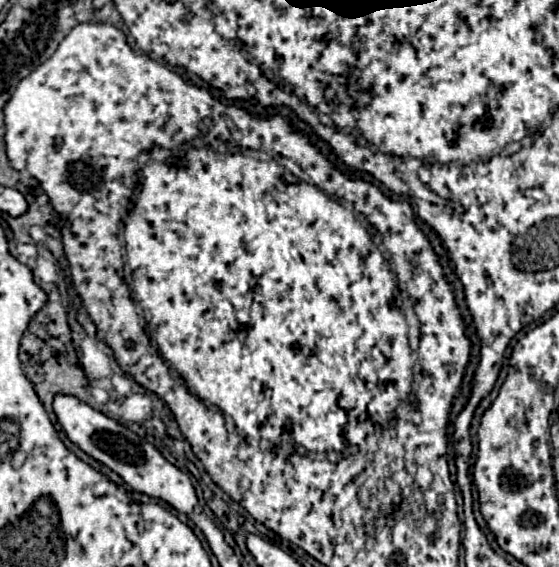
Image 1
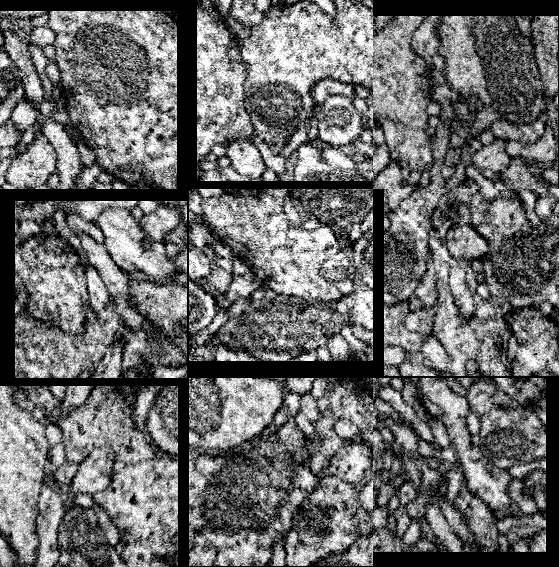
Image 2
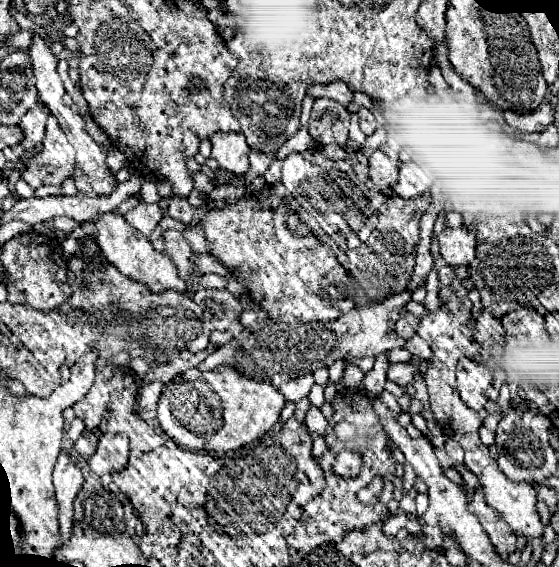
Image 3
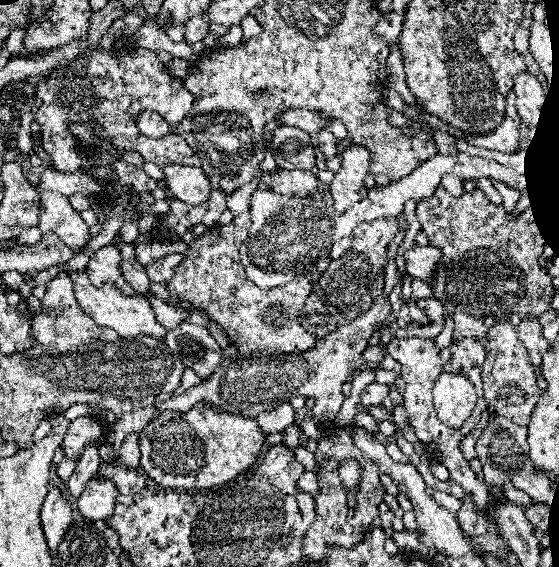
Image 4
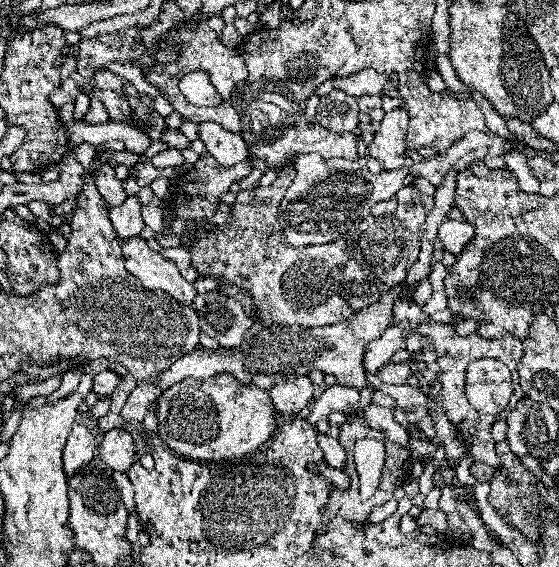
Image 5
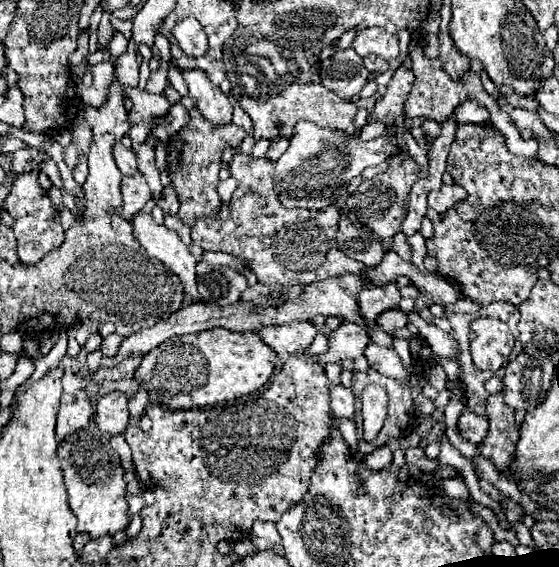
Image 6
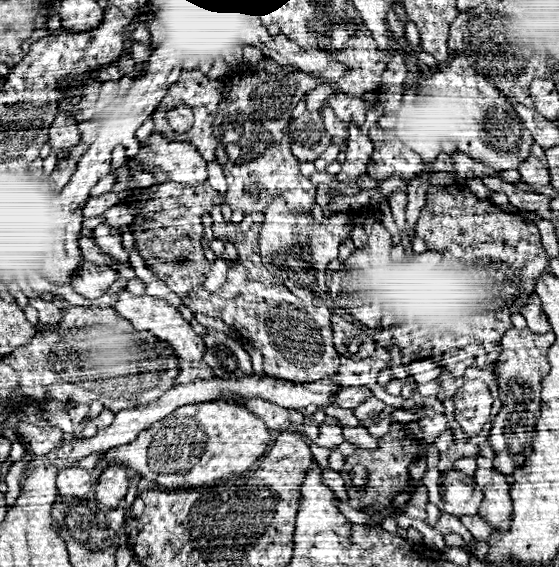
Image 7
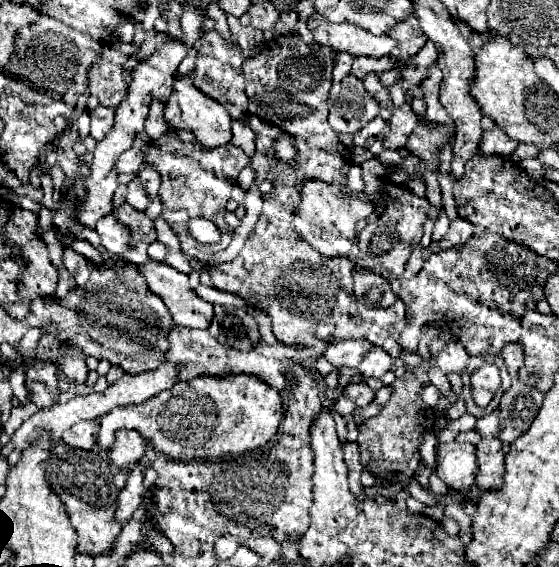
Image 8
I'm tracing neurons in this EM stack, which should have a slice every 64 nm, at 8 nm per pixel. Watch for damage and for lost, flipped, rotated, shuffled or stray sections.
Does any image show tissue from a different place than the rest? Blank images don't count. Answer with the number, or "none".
1

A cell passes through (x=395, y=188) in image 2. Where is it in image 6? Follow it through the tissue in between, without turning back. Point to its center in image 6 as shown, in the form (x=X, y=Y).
(x=392, y=106)

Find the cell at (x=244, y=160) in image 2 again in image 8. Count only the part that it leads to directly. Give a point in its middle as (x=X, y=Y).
(x=187, y=109)

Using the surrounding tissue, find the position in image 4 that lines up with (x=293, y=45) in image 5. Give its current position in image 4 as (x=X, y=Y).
(x=250, y=73)

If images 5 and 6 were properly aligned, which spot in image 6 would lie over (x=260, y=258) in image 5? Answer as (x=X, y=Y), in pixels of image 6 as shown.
(x=253, y=225)

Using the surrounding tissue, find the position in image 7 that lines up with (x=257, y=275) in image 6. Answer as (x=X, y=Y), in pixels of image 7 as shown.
(x=259, y=354)

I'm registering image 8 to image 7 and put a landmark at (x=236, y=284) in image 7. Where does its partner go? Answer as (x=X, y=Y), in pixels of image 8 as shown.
(x=251, y=251)

